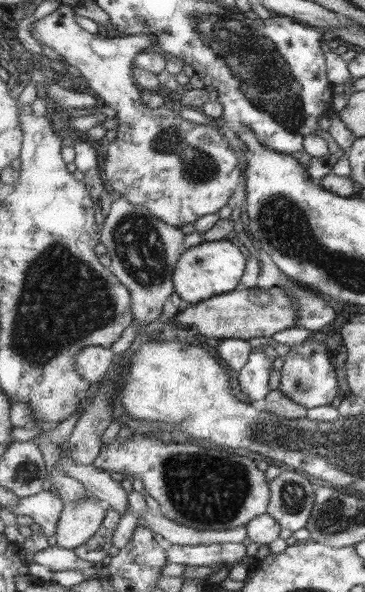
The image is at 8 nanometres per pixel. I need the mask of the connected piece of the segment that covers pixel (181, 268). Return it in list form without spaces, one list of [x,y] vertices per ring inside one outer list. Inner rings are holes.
[[[227,240],[202,242],[196,247],[185,249],[180,257],[172,279],[175,281],[176,293],[182,300],[196,305],[218,294],[228,293],[240,283],[240,277],[244,273],[246,257],[240,253],[240,249]]]

